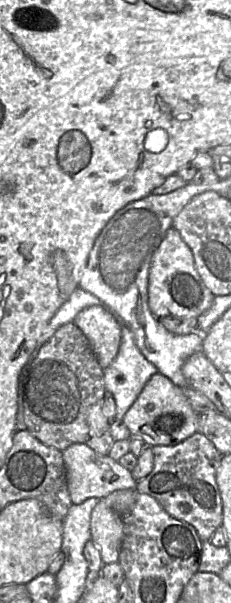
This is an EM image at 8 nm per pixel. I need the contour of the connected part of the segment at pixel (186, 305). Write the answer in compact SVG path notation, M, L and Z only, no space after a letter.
M171 227L151 263L148 282L150 311L156 318L199 317L211 306L214 297L195 268L191 249L178 230Z

